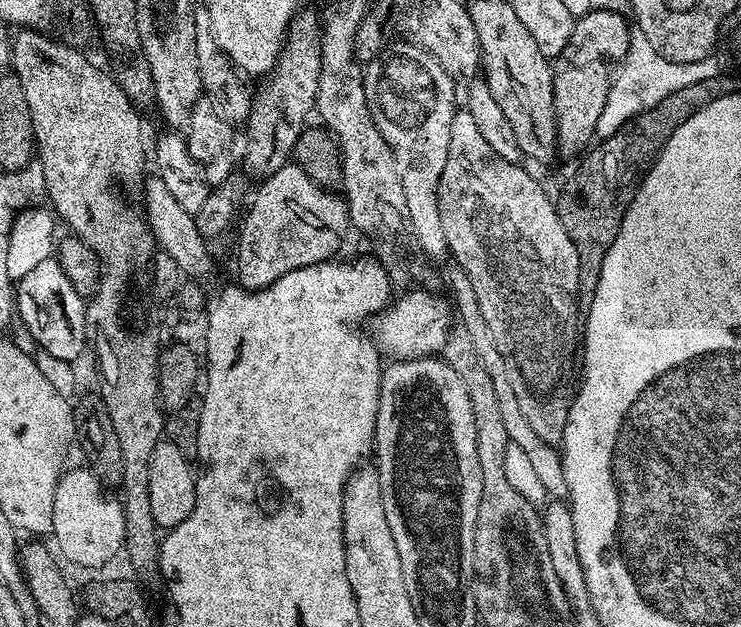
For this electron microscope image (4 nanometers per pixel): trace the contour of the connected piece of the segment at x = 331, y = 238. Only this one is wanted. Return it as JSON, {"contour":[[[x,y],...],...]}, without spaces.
{"contour":[[[295,163],[285,164],[261,184],[264,185],[257,190],[256,197],[244,216],[240,241],[236,244],[236,272],[240,275],[238,284],[249,290],[270,286],[278,282],[278,278],[294,270],[302,270],[302,266],[314,266],[333,259],[339,253],[336,251],[344,240],[344,231],[349,231],[350,228],[345,197],[315,184]]]}

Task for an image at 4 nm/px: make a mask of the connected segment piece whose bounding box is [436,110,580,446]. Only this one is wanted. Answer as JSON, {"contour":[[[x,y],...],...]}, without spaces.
{"contour":[[[467,110],[457,111],[450,126],[450,150],[446,154],[446,170],[442,174],[442,182],[438,186],[438,210],[442,214],[442,230],[446,230],[448,251],[455,267],[461,268],[470,278],[470,286],[474,288],[474,298],[478,298],[478,310],[482,310],[482,318],[486,318],[486,326],[498,346],[502,358],[506,358],[506,370],[510,370],[510,383],[514,386],[514,394],[518,398],[518,406],[526,417],[526,422],[534,429],[534,434],[542,438],[542,442],[553,446],[559,445],[564,438],[566,422],[570,414],[572,398],[578,391],[578,250],[574,250],[574,242],[570,242],[570,234],[566,234],[566,226],[562,226],[560,215],[556,213],[553,197],[548,197],[540,189],[540,184],[524,169],[498,158],[494,150],[486,143],[486,138],[474,126],[474,118],[470,118]]]}

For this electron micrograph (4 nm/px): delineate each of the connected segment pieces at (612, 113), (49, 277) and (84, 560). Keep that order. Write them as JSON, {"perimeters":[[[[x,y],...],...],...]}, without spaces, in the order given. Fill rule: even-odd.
{"perimeters":[[[[638,30],[633,31],[628,42],[628,53],[622,63],[615,69],[610,94],[606,94],[606,106],[602,106],[602,114],[598,118],[596,136],[603,138],[618,131],[627,120],[650,110],[659,100],[674,94],[674,90],[682,90],[682,86],[690,86],[699,80],[713,76],[712,63],[691,63],[676,65],[662,54]]],[[[49,258],[46,262],[38,262],[38,266],[34,266],[34,270],[30,270],[30,274],[23,276],[15,285],[14,299],[15,315],[40,343],[39,351],[69,362],[76,362],[84,348],[86,352],[86,300],[62,270],[59,259]]],[[[69,467],[61,475],[54,490],[51,535],[56,536],[59,555],[80,568],[100,568],[124,547],[124,505],[111,496],[109,489],[100,483],[92,469]]]]}

